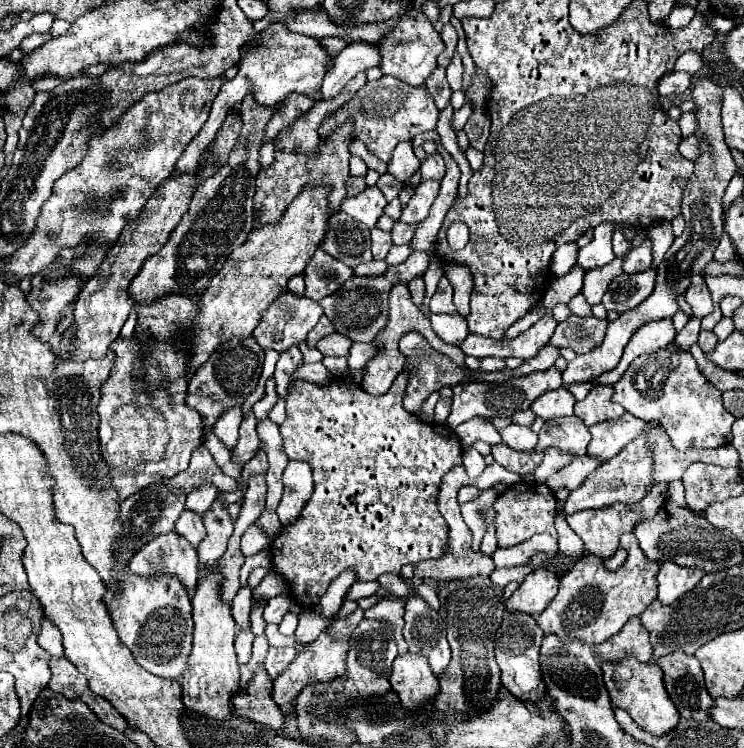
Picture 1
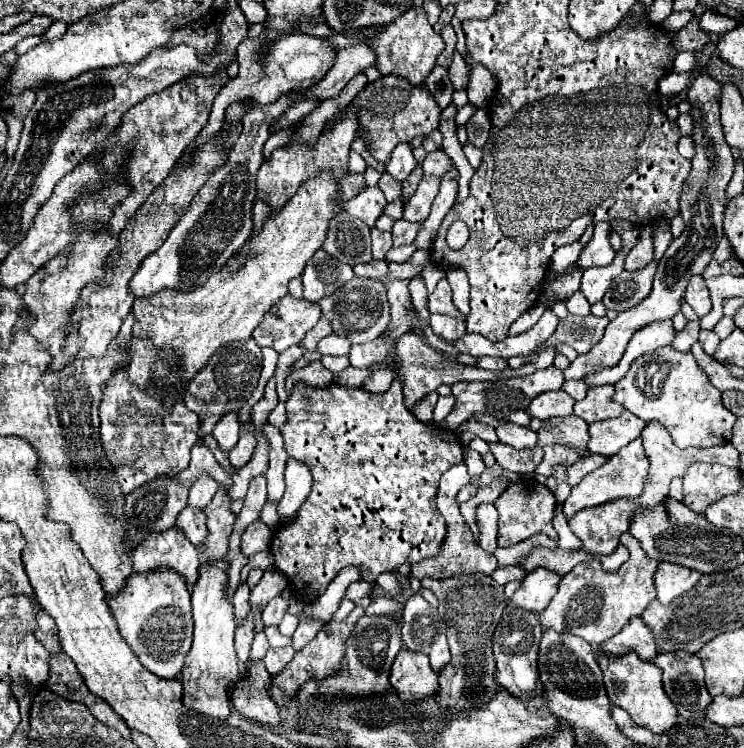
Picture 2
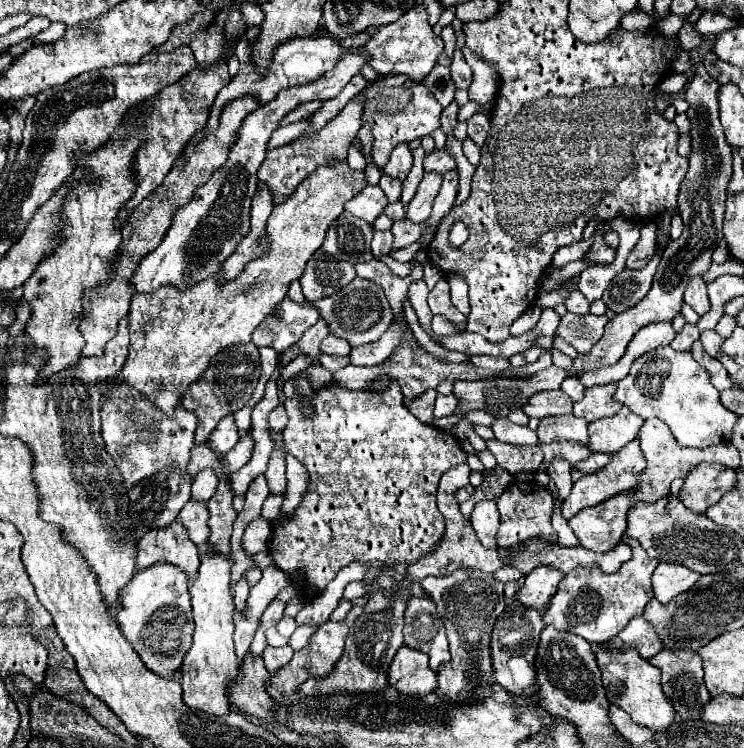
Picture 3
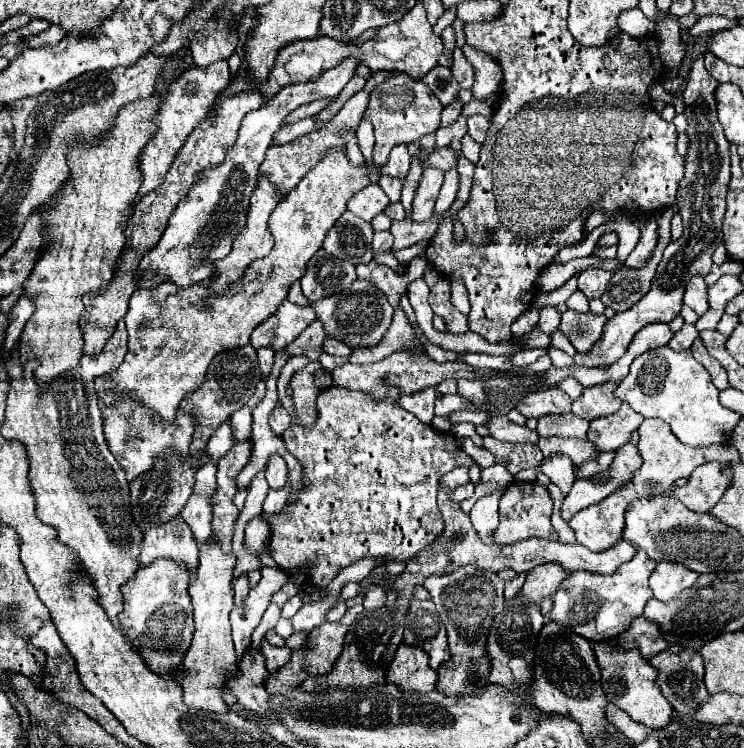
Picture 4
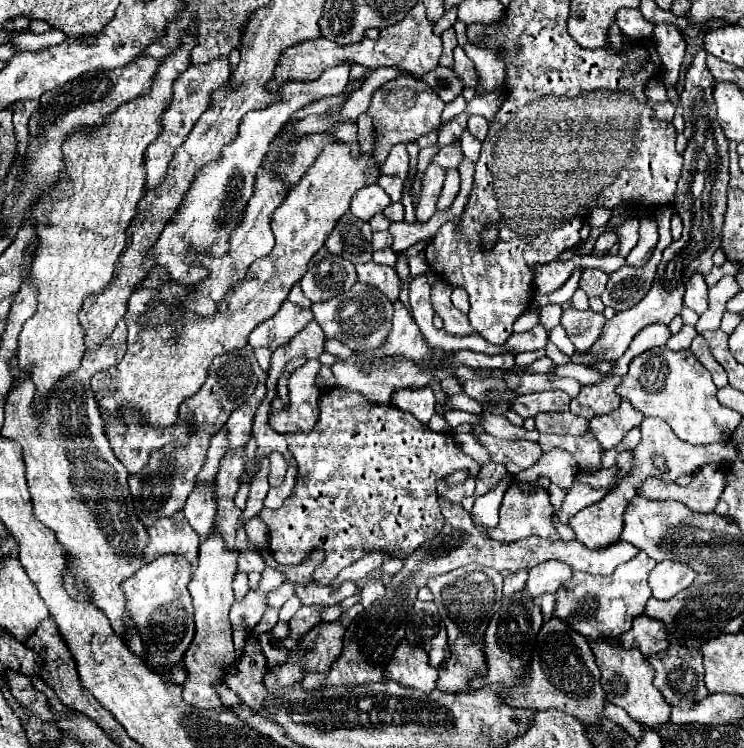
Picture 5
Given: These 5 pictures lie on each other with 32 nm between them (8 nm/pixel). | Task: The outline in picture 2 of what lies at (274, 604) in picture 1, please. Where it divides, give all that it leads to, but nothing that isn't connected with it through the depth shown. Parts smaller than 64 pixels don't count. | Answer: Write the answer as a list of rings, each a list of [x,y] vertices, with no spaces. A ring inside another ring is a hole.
[[[274,598],[268,602],[266,610],[262,612],[262,622],[264,626],[274,626],[274,624],[280,624],[284,612],[288,608],[288,602],[284,598]]]

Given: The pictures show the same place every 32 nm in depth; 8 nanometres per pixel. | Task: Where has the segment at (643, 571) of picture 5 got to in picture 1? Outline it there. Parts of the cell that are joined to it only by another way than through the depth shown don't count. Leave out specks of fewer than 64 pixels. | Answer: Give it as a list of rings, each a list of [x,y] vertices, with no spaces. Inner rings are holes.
[[[634,534],[620,536],[620,544],[628,550],[628,560],[616,572],[608,572],[600,558],[588,556],[588,560],[580,560],[560,578],[556,598],[538,616],[544,634],[554,632],[560,638],[580,638],[586,644],[596,646],[620,632],[632,616],[640,616],[648,608],[656,598],[656,572],[660,564],[644,556]]]

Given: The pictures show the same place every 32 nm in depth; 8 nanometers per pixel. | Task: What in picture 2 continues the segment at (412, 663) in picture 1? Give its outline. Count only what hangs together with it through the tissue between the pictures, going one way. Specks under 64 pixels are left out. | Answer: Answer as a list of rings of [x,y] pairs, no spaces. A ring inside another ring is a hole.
[[[400,650],[390,670],[390,686],[404,700],[418,700],[438,690],[438,674],[432,672],[426,654]]]

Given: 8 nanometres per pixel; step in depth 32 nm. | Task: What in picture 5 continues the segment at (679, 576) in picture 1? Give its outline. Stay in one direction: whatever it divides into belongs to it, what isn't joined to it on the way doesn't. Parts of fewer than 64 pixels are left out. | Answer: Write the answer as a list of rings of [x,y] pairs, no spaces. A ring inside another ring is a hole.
[[[660,562],[650,572],[650,588],[654,592],[654,598],[668,600],[676,596],[680,590],[688,588],[692,580],[696,578],[696,572],[682,562]]]

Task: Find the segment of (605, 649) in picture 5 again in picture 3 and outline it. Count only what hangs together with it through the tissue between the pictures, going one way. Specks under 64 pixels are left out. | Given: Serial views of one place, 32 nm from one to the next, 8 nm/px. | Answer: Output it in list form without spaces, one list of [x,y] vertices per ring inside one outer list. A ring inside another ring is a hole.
[[[596,646],[596,660],[602,670],[602,682],[608,700],[616,706],[620,706],[624,712],[630,714],[630,718],[636,724],[648,726],[652,732],[668,728],[668,724],[674,722],[674,708],[670,700],[662,694],[660,688],[660,670],[652,666],[648,660],[642,660],[636,650],[620,652],[620,650],[608,650],[606,646]]]

